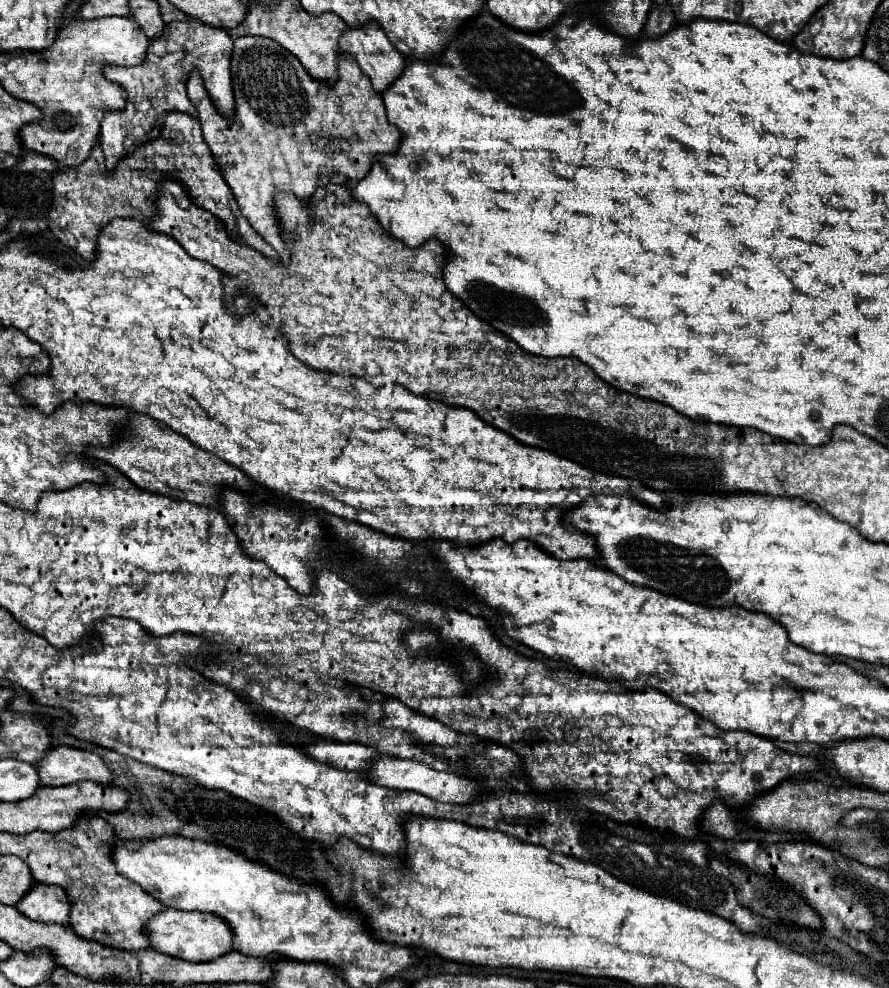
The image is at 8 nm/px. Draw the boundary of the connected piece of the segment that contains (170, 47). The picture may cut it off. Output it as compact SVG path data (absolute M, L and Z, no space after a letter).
M197 19L175 21L165 27L163 37L153 39L147 51L147 59L137 67L105 67L105 77L119 83L127 91L127 109L109 111L101 123L101 147L105 155L105 165L109 169L117 167L119 159L131 155L141 143L157 139L163 127L165 115L171 111L181 111L195 117L193 105L187 101L187 79L191 71L199 71L203 85L215 105L215 109L233 119L235 101L231 91L231 51L233 41L225 29L207 27Z

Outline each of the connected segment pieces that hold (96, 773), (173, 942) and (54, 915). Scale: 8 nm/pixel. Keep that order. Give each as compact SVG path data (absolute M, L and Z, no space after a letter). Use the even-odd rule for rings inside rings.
M53 747L53 751L37 763L37 771L41 771L41 787L59 787L77 781L107 785L113 777L99 755L73 747Z
M163 909L153 919L149 919L145 933L149 937L149 945L153 951L163 955L173 955L177 959L185 961L211 961L219 955L225 955L233 951L233 935L231 929L225 925L225 921L217 919L209 913L187 913L179 909Z
M33 885L33 889L29 889L15 907L33 921L69 925L71 905L61 887Z

